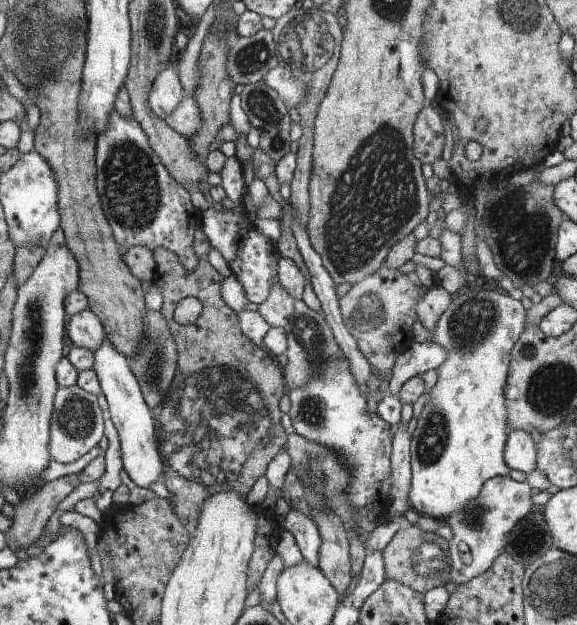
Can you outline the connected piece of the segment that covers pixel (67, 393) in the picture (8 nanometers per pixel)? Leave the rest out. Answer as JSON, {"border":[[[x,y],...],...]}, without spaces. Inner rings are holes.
{"border":[[[77,384],[59,388],[55,394],[55,412],[52,413],[50,426],[49,453],[52,460],[64,464],[78,460],[86,452],[90,452],[100,438],[104,436],[104,414],[96,402],[96,396]]]}

